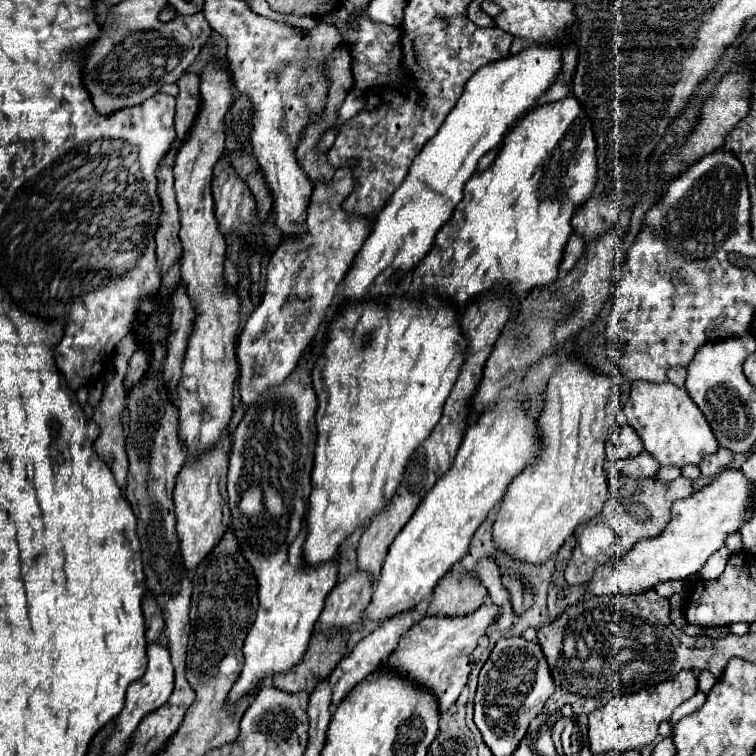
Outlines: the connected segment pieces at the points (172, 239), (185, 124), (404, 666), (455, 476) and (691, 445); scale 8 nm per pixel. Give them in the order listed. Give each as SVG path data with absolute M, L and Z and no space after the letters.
M175 139L173 149L165 155L165 161L157 169L157 179L159 179L157 195L161 201L161 217L155 231L155 243L157 243L157 263L163 271L167 271L171 265L175 265L181 259L181 241L177 237L179 213L173 191L173 163L179 147L181 141Z
M185 73L179 81L179 97L177 97L177 113L175 113L175 131L179 139L189 135L191 125L195 123L195 115L201 107L201 93L199 93L199 77Z
M487 603L477 611L473 611L471 615L461 615L461 617L427 615L401 637L397 649L389 655L385 665L433 691L441 711L447 711L457 701L461 689L467 685L467 677L475 663L473 649L477 647L479 639L485 635L487 627L499 619L499 615L501 609L495 603Z
M499 401L493 411L483 413L469 425L451 469L425 495L425 501L421 501L409 525L393 539L381 567L381 579L375 585L363 619L387 621L413 609L423 599L431 597L437 581L465 557L473 533L495 511L511 479L535 461L539 453L535 421L541 405L543 401L539 401L537 409L525 413L519 409L517 401Z
M635 381L631 387L629 401L623 407L627 423L637 431L641 437L645 451L649 451L661 465L677 465L685 467L689 463L699 463L709 453L717 451L717 439L695 405L689 397L685 387L677 387L669 381L665 383L649 383L649 381Z

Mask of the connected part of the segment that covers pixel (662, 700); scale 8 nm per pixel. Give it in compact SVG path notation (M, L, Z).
M681 671L673 681L657 683L649 689L643 689L633 695L623 695L611 699L607 705L589 713L589 745L591 753L607 753L607 751L625 751L625 749L641 749L657 737L659 723L671 719L675 707L697 693L697 679L693 671Z

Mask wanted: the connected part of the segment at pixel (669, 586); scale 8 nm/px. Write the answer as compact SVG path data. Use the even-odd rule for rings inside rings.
M673 581L673 583L661 583L661 585L657 585L655 587L655 591L659 593L659 595L663 595L663 597L671 597L671 595L675 595L675 593L679 593L683 589L683 583L679 583L679 581Z

